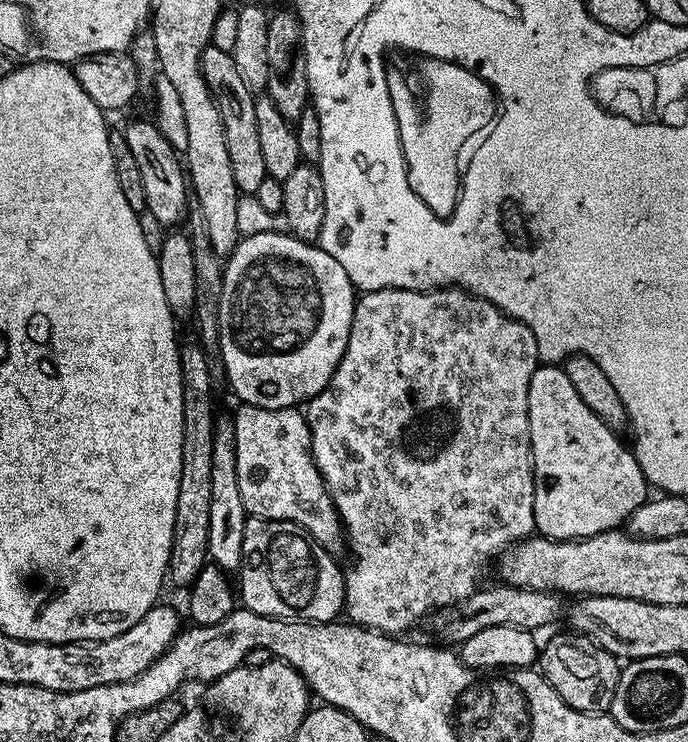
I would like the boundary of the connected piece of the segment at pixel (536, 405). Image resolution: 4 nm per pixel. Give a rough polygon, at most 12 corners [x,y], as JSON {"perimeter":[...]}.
{"perimeter":[[563,367],[530,378],[536,532],[619,529],[650,496],[636,453]]}

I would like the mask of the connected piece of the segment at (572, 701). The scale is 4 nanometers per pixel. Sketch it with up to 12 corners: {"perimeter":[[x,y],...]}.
{"perimeter":[[554,637],[538,656],[574,710],[607,713],[621,665],[590,638]]}

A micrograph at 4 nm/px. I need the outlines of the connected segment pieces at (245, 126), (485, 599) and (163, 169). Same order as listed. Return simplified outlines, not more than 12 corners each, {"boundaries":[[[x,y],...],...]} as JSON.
{"boundaries":[[[231,51],[203,52],[204,81],[223,104],[234,182],[254,194],[268,176],[256,100]],[[496,582],[437,615],[462,642],[490,626],[537,630],[561,619],[554,592]],[[156,122],[122,128],[146,210],[172,230],[189,215],[185,165]]]}

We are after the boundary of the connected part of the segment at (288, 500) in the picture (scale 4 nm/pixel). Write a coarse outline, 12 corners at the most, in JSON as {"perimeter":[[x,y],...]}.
{"perimeter":[[296,406],[232,416],[249,517],[327,552],[342,525]]}

